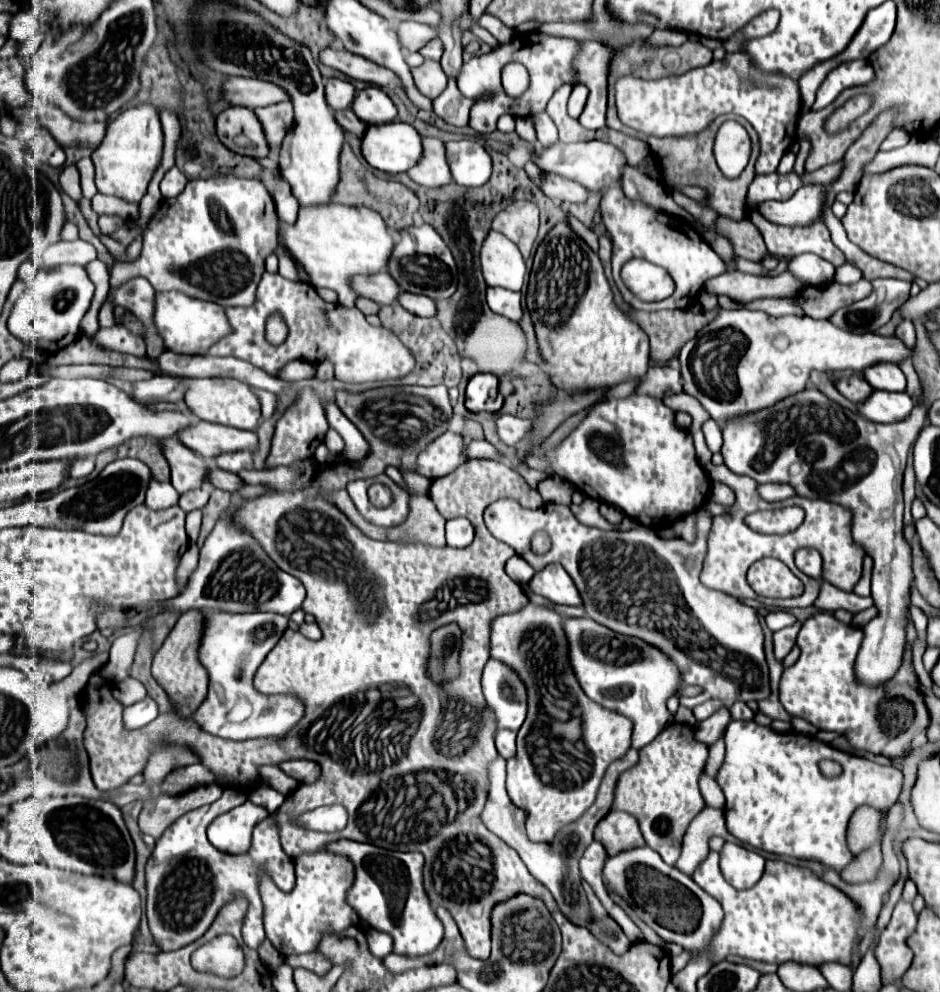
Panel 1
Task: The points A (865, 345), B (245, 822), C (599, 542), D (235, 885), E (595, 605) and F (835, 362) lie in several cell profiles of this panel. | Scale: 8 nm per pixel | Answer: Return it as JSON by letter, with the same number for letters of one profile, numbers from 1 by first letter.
{"A":1,"B":2,"C":3,"D":4,"E":3,"F":1}

